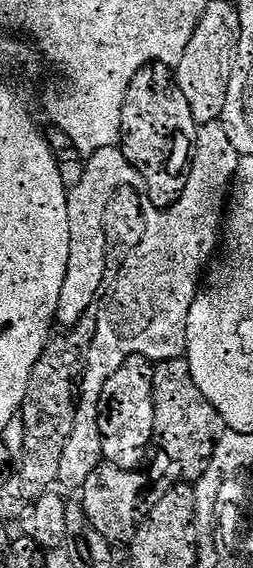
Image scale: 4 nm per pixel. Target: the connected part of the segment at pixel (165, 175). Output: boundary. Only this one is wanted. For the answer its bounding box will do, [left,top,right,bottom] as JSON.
[123,64,199,197]

